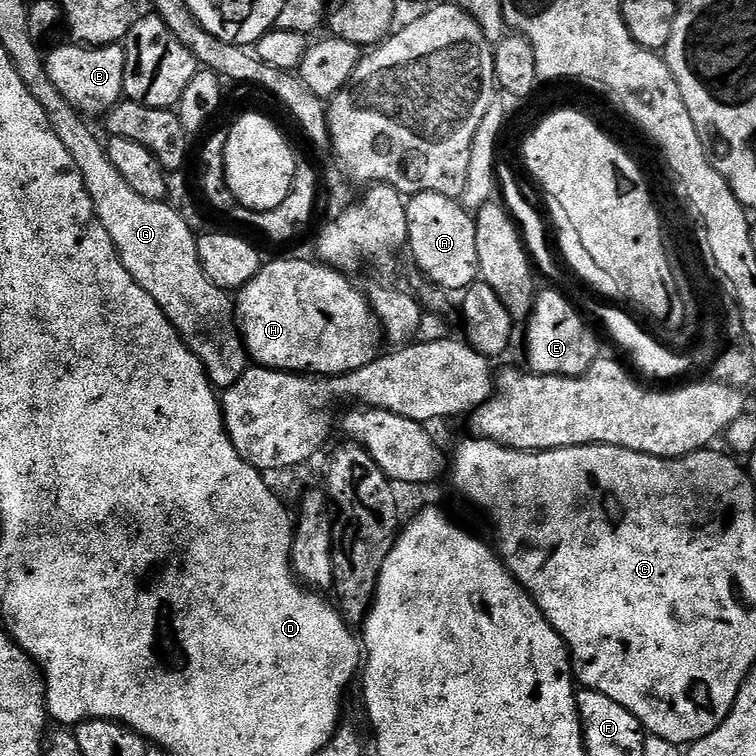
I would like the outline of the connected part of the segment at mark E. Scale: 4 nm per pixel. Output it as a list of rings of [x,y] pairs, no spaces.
[[[537,291],[528,327],[528,364],[533,373],[542,376],[583,376],[601,355],[596,336],[576,313],[576,308],[560,292]]]

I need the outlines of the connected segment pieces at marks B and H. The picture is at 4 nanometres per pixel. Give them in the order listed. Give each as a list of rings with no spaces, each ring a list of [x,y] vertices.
[[[75,42],[67,43],[45,55],[46,74],[50,74],[50,82],[54,82],[58,94],[62,94],[70,106],[77,108],[85,117],[103,117],[121,103],[124,96],[124,45],[103,44],[100,48],[93,48]]]
[[[272,260],[269,264],[267,261],[260,273],[235,293],[236,322],[245,350],[259,367],[315,374],[320,378],[341,376],[376,359],[382,348],[382,336],[365,293],[354,288],[345,273],[312,260]]]

